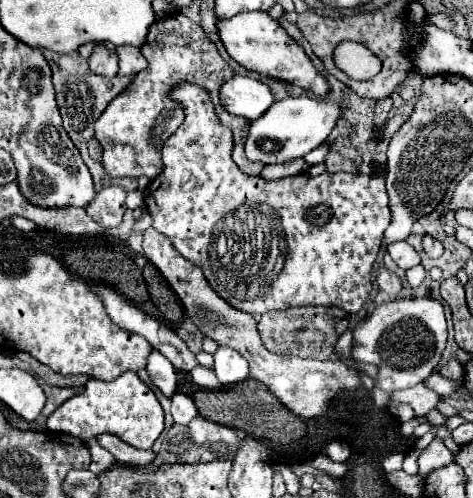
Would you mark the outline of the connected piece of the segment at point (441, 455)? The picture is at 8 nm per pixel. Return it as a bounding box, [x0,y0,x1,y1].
[418,436,454,478]

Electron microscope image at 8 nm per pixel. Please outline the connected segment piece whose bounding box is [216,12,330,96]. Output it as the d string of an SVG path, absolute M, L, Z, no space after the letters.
M244 12L228 20L216 22L218 36L226 52L246 70L258 72L260 76L270 76L276 80L292 82L306 90L312 90L316 96L326 96L330 86L324 76L314 68L302 46L288 36L288 32L266 12Z

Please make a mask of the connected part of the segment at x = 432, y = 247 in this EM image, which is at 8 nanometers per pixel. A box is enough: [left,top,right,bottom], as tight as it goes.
[422,236,442,258]

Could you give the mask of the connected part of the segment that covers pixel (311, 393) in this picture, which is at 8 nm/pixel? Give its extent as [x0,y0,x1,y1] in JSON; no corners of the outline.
[144,228,360,418]

